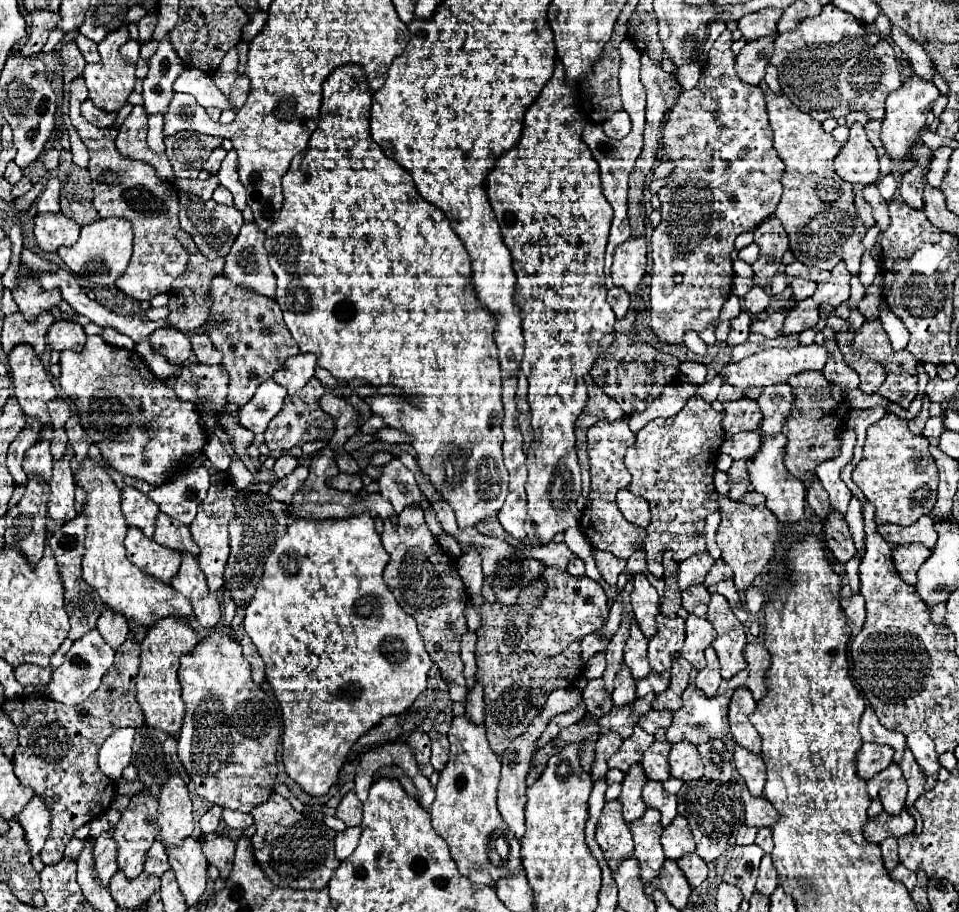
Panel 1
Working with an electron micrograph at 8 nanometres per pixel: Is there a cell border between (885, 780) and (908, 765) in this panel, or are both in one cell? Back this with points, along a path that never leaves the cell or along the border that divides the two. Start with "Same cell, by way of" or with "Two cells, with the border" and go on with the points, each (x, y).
Two cells, with the border (899, 763), (899, 766), (901, 767), (902, 773), (904, 774), (904, 777), (906, 778), (908, 784), (907, 801), (905, 804), (906, 807)

